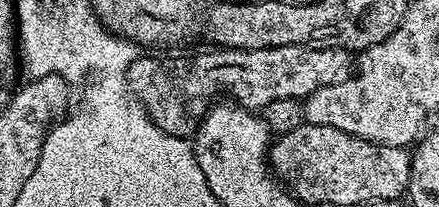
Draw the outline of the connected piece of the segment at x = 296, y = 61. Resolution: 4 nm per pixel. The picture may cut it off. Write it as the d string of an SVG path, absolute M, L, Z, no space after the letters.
M285 45L284 47L270 47L269 49L253 49L252 51L232 51L230 49L211 49L208 55L199 55L196 59L179 59L176 63L170 63L167 59L143 59L143 57L136 58L135 64L131 66L129 72L129 82L132 91L135 92L138 100L142 103L144 109L147 111L148 117L151 118L161 129L165 129L165 133L176 135L178 139L187 139L194 136L198 131L201 122L201 116L216 102L218 95L232 95L234 102L240 107L248 109L262 109L273 105L273 101L285 101L286 99L302 99L306 100L308 95L321 89L322 87L329 87L334 83L340 83L342 79L348 78L353 71L353 55L352 52L345 49L333 49L332 47L298 47L297 45Z

